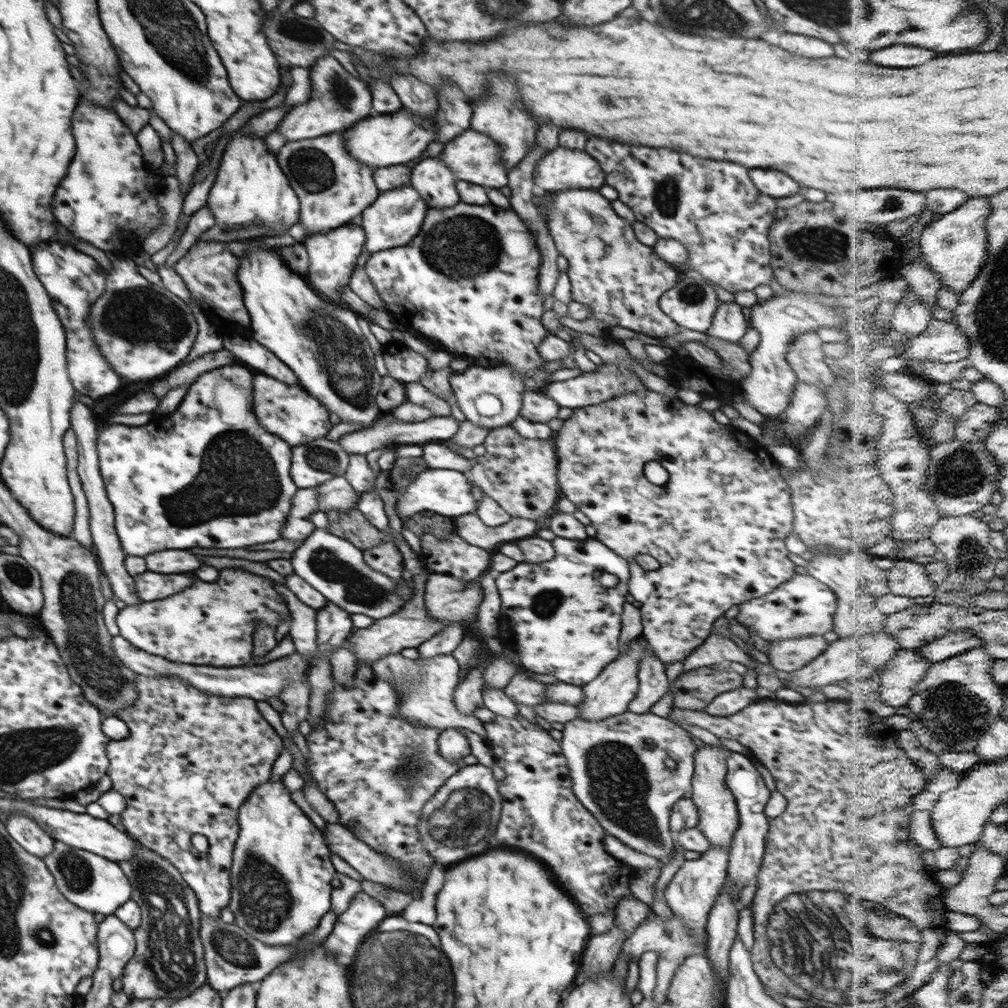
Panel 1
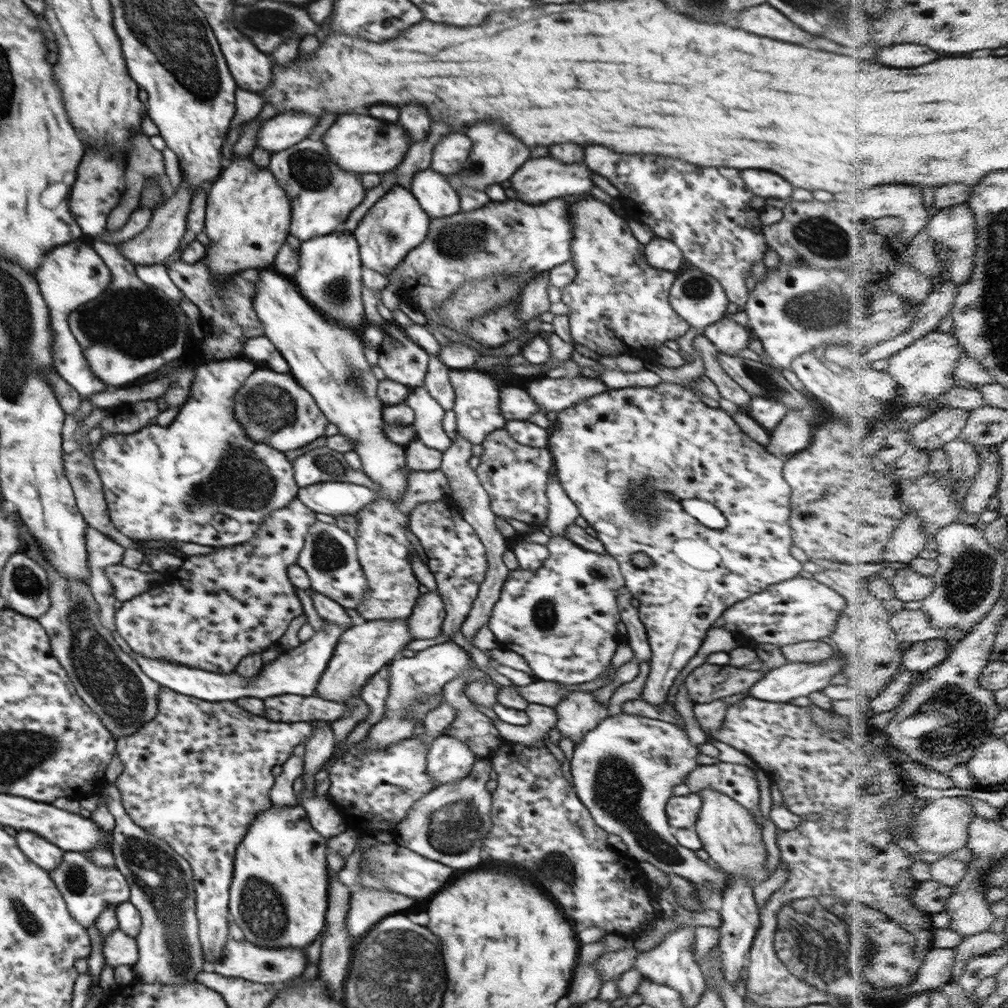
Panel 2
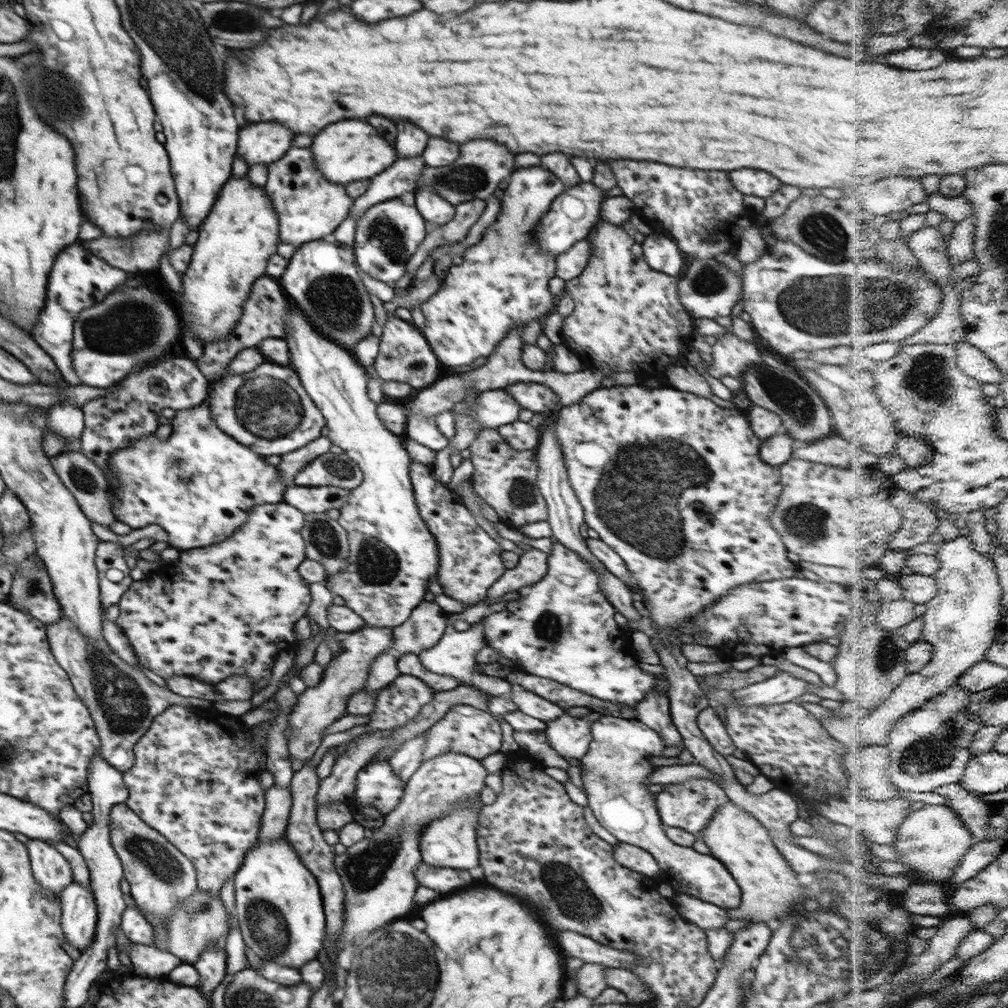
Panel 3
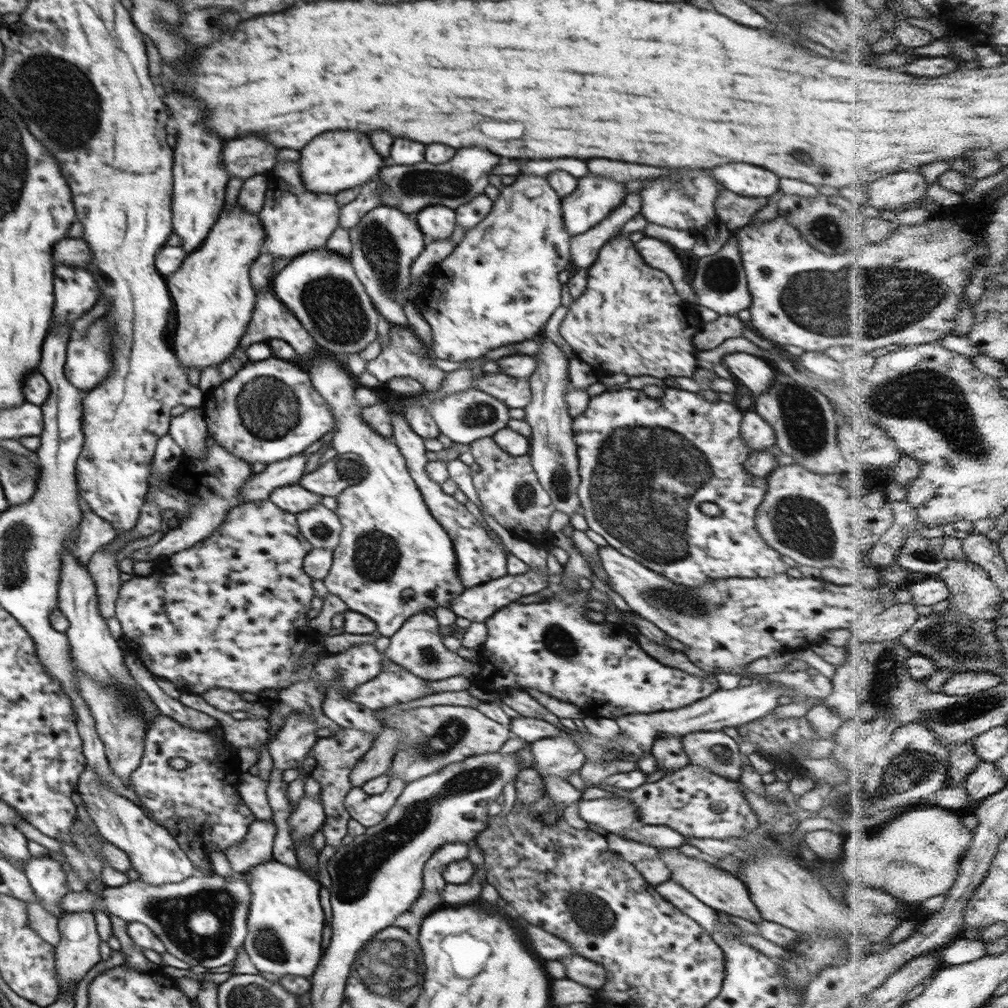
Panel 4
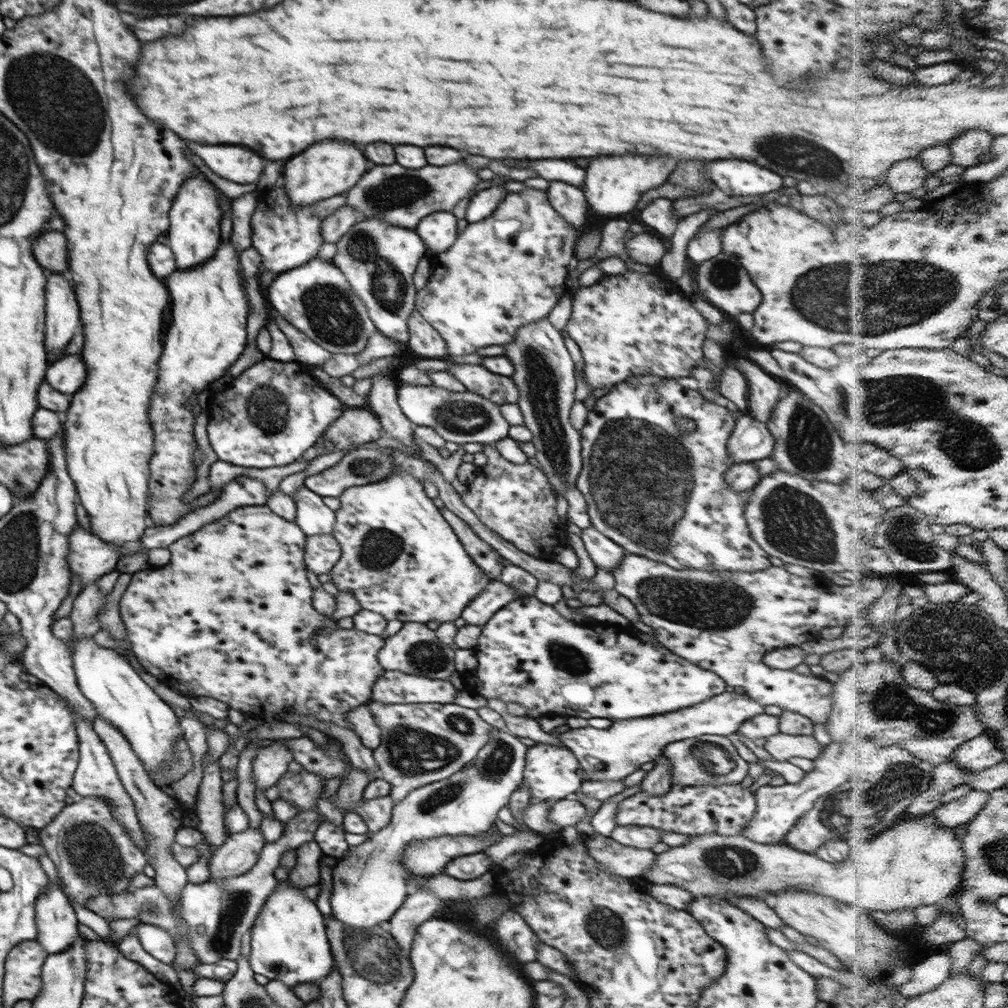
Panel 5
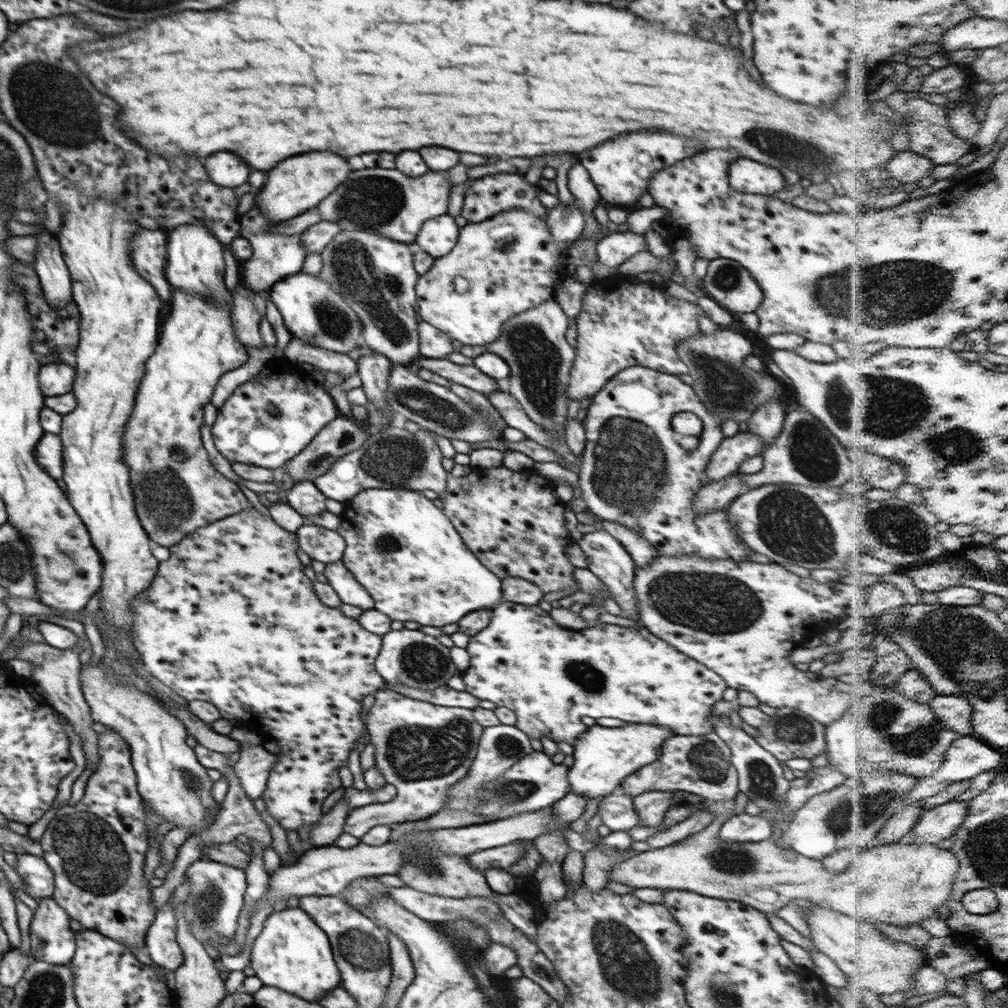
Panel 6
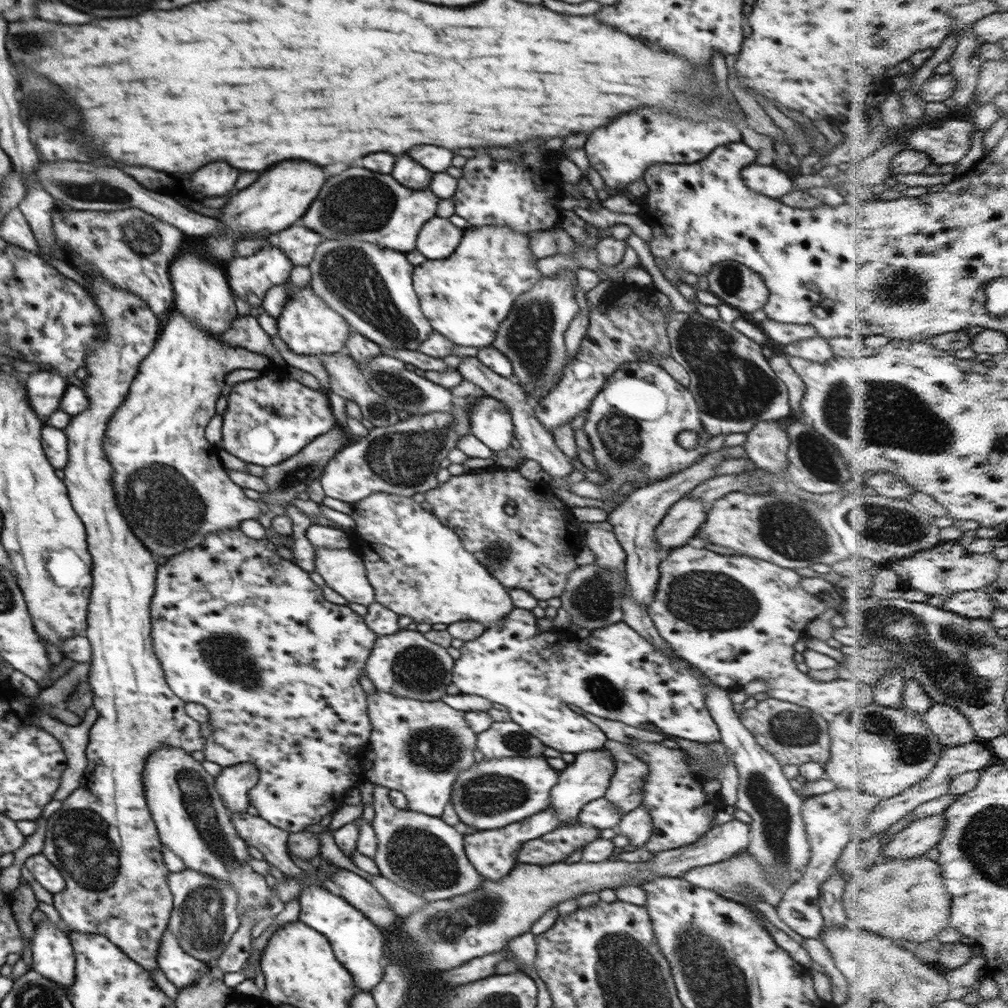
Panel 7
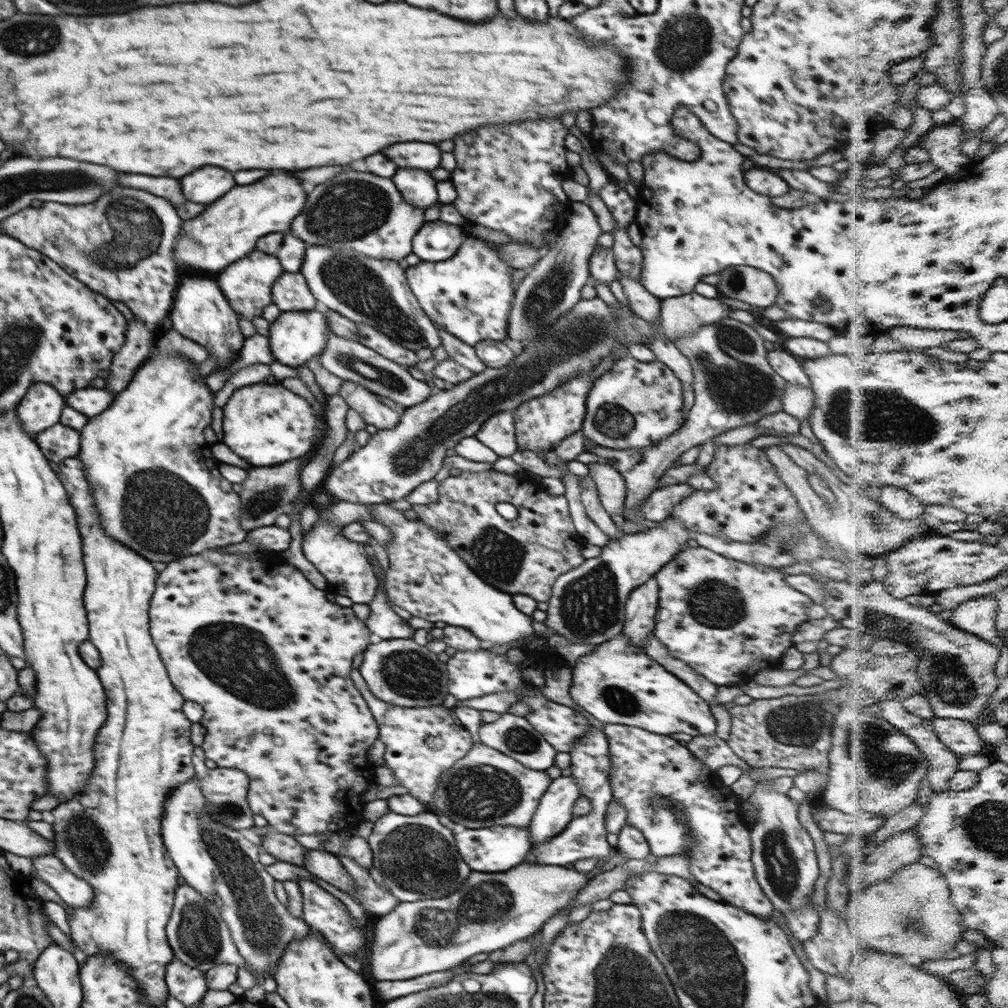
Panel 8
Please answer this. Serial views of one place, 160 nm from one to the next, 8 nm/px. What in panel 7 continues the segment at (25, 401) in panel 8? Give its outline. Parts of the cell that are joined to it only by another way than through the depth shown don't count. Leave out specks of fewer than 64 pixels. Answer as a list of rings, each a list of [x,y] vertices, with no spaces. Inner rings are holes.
[[[38,371],[24,378],[27,398],[37,417],[45,424],[52,412],[60,408],[60,403],[68,383],[55,372]]]

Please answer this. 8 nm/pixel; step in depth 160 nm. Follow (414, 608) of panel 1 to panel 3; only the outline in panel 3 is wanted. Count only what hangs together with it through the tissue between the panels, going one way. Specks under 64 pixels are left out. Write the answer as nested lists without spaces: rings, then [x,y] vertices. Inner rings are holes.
[[[366,626],[358,631],[351,631],[348,633],[337,632],[335,634],[335,640],[339,643],[340,648],[342,648],[341,651],[338,655],[333,656],[329,665],[325,668],[323,679],[314,688],[307,688],[303,693],[297,696],[297,702],[292,706],[292,710],[289,713],[289,726],[293,726],[293,737],[290,737],[289,741],[287,741],[290,760],[298,759],[308,762],[313,758],[314,752],[318,750],[320,742],[323,740],[321,733],[333,722],[336,722],[336,720],[345,715],[349,696],[365,686],[371,662],[379,654],[382,654],[382,652],[392,649],[393,630]]]

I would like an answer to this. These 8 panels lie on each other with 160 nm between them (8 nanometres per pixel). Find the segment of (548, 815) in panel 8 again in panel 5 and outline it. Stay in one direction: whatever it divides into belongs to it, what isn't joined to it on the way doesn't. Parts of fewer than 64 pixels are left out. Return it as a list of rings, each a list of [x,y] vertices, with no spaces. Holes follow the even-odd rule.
[[[724,691],[704,702],[673,713],[622,720],[605,729],[597,729],[590,725],[569,729],[558,735],[558,738],[563,746],[575,754],[588,781],[623,780],[632,772],[652,765],[663,754],[665,746],[671,742],[696,738],[703,734],[728,736],[736,733],[745,720],[764,712],[765,706],[746,693]]]

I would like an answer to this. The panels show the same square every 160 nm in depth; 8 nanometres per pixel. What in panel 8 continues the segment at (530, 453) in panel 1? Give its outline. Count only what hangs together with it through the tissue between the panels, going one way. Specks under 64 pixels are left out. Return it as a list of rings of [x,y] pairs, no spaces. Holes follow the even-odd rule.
[[[494,469],[462,471],[459,476],[450,475],[446,480],[442,480],[440,487],[438,488],[438,501],[436,504],[426,504],[425,506],[415,505],[413,506],[412,511],[418,514],[418,521],[422,521],[424,525],[437,531],[438,534],[441,534],[441,538],[444,538],[446,543],[448,543],[454,551],[458,552],[458,555],[462,556],[462,560],[464,560],[464,562],[466,562],[466,564],[474,571],[474,574],[477,574],[484,582],[486,582],[486,584],[511,595],[525,594],[526,596],[532,597],[538,603],[546,602],[551,597],[552,585],[556,582],[558,576],[569,570],[574,570],[577,566],[582,565],[585,560],[582,558],[582,548],[584,548],[585,543],[581,541],[579,534],[573,526],[566,498],[563,495],[552,496],[552,494],[548,494],[541,485],[539,479],[534,480],[528,477],[526,473],[504,474],[503,472],[498,472]],[[499,502],[508,502],[518,509],[518,518],[516,518],[516,520],[505,520],[502,516],[498,516],[496,504]]]

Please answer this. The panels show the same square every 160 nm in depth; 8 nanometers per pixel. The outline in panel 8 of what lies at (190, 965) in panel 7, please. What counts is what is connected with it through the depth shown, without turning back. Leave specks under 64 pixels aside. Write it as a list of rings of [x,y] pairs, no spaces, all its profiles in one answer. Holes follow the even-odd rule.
[[[177,960],[166,964],[165,980],[169,994],[187,1007],[200,1003],[208,992],[206,973]]]

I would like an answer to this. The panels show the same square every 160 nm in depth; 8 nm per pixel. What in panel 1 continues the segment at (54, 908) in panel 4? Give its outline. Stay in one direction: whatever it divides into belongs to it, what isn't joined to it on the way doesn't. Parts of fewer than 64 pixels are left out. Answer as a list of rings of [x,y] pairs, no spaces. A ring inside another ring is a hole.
[[[10,814],[6,821],[8,834],[30,854],[43,859],[48,856],[54,848],[55,840],[42,830],[41,826],[27,816],[14,816]]]

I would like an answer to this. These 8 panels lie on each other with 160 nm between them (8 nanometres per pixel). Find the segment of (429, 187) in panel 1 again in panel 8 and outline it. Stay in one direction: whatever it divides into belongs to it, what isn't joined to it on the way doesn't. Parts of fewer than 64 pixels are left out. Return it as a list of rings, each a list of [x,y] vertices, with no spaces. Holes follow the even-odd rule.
[[[437,219],[424,223],[412,239],[412,252],[426,262],[446,261],[452,258],[466,235],[462,227]]]

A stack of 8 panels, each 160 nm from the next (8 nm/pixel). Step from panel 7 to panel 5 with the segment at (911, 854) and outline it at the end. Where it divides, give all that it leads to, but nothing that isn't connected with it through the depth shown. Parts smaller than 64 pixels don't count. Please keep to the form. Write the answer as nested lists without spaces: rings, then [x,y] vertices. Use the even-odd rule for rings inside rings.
[[[974,790],[958,800],[943,803],[941,807],[937,808],[933,817],[943,826],[949,826],[950,828],[958,828],[962,824],[969,824],[985,809],[990,800],[990,795],[990,792]]]

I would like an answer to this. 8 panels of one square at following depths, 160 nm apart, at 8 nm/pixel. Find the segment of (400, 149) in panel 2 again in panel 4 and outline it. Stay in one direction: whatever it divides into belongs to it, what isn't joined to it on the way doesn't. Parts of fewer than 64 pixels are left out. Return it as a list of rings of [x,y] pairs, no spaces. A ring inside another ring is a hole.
[[[338,130],[338,132],[320,134],[318,138],[314,138],[314,142],[308,142],[308,146],[300,152],[297,164],[306,190],[335,195],[372,181],[384,166],[384,158],[380,158],[374,152],[366,134],[354,130]]]

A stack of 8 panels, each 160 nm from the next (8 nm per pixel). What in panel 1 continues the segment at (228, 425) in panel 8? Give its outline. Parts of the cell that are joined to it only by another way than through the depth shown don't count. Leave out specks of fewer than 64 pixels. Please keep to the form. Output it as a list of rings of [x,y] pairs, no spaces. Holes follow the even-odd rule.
[[[257,374],[252,381],[253,413],[258,424],[270,434],[279,436],[290,446],[296,447],[318,438],[324,438],[333,427],[329,419],[329,410],[307,393],[299,384],[286,384],[274,377]]]

